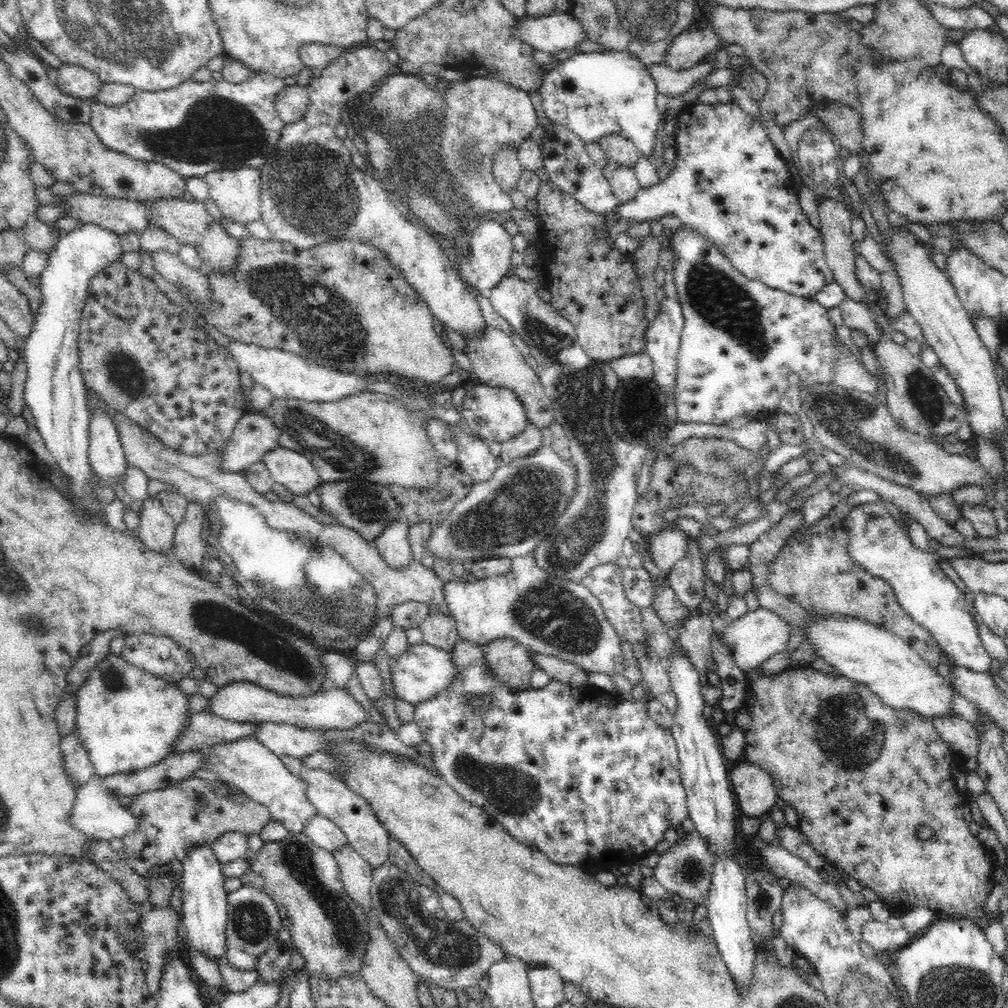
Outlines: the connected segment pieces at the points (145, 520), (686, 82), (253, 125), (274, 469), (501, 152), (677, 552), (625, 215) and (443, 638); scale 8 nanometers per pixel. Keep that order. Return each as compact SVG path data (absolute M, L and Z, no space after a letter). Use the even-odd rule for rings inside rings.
M146 496L139 511L140 525L137 529L138 537L148 549L174 554L174 536L177 524L163 509L157 496Z
M710 59L684 71L672 70L671 67L662 64L650 64L650 66L646 66L646 69L648 69L650 77L654 79L658 92L668 97L684 94L700 80L704 80L706 76L717 70Z
M254 72L247 82L241 84L213 79L208 82L188 80L171 90L135 90L133 98L123 106L112 107L90 100L92 115L88 124L104 146L123 151L132 158L164 163L184 179L204 177L213 171L237 170L242 166L260 169L273 158L280 137L283 136L285 123L278 118L274 100L276 94L285 87L282 79Z
M282 446L266 452L262 461L268 467L274 482L282 484L293 494L306 495L323 482L311 459Z
M501 144L493 154L492 169L495 182L502 191L510 194L517 188L518 180L525 170L518 159L518 145Z
M665 528L661 532L646 536L651 560L662 570L669 573L680 560L683 560L692 537L679 529Z
M734 102L690 104L677 116L678 130L674 130L677 153L676 166L670 176L651 188L641 188L634 200L620 203L614 212L606 212L608 223L618 220L632 223L660 219L674 212L683 226L696 230L708 242L724 253L731 263L749 279L783 290L785 293L812 299L827 284L834 281L831 267L824 254L823 234L818 232L798 204L798 186L790 178L786 160L770 141L756 116L752 116Z
M432 608L428 616L419 624L423 633L423 642L440 650L452 651L460 638L455 620L444 615L437 608Z

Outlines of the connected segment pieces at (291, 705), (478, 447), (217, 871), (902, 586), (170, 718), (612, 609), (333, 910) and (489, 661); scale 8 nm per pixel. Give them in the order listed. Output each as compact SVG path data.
M232 682L219 687L216 694L209 699L208 712L241 723L274 722L321 732L328 729L353 729L362 722L370 721L366 717L368 710L364 709L348 693L348 690L331 686L312 695L290 697L262 688L252 682Z
M447 424L456 435L456 447L458 447L458 465L473 478L473 482L486 482L494 476L496 457L490 453L488 444L482 438L469 435L466 430Z
M199 845L182 860L182 923L185 926L187 942L198 952L212 960L222 960L226 954L226 930L228 903L224 889L222 864L217 861L210 845Z
M868 502L854 506L843 522L844 526L851 528L848 552L850 552L852 559L871 575L877 575L888 582L906 614L914 623L920 625L932 635L944 657L952 659L957 666L969 669L971 672L988 673L991 670L992 658L985 650L972 615L970 615L972 605L966 602L965 594L942 571L932 554L914 547L909 532L903 530L895 522L894 518L888 513L888 509L881 502Z
M108 654L76 692L76 722L80 741L88 749L94 772L101 777L132 774L158 765L174 754L179 737L191 722L188 696L149 672Z
M608 562L590 570L581 582L600 600L621 640L642 645L646 640L642 611L627 597L622 572L616 562Z
M302 832L289 833L280 842L264 842L260 850L248 854L247 857L248 868L241 876L241 881L272 897L282 917L282 926L290 931L298 952L306 960L304 968L309 974L329 981L329 984L338 984L343 977L360 976L363 961L366 960L366 945L370 944L370 922L363 906L348 894L334 852L324 850Z
M498 640L492 641L485 646L484 661L486 673L489 673L498 684L503 688L508 688L509 692L514 694L530 690L531 674L535 670L536 665L530 657L534 652L530 652L528 648L524 648L518 641L514 640Z

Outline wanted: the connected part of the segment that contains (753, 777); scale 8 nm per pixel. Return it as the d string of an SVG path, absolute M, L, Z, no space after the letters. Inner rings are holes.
M748 760L739 762L728 778L736 794L737 806L746 816L766 816L775 806L777 794L774 779L759 766L750 764Z

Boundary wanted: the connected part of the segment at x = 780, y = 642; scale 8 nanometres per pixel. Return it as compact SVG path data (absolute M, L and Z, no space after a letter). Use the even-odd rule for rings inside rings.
M758 607L734 619L732 623L720 630L718 639L733 650L734 663L744 672L761 665L776 654L783 652L792 632L792 624L775 611Z

